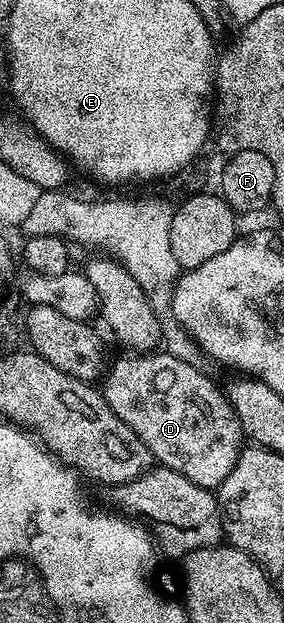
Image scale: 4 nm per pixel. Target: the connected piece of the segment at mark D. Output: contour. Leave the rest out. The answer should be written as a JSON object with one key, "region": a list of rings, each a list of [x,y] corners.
{"region":[[[165,351],[137,352],[132,358],[120,357],[110,365],[103,378],[102,392],[114,415],[118,415],[118,419],[122,419],[122,423],[126,423],[126,427],[146,443],[153,458],[163,468],[186,475],[190,483],[198,483],[198,487],[203,489],[219,489],[226,475],[234,471],[234,463],[238,463],[240,450],[246,441],[238,415],[222,389],[204,374],[203,368],[184,363]]]}

